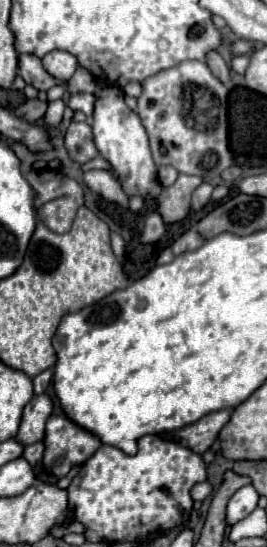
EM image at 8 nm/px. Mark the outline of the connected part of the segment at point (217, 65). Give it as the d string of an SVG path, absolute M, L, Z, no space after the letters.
M210 50L206 54L206 64L208 64L208 68L212 70L212 74L218 80L222 80L222 82L228 82L230 80L230 68L228 68L228 64L224 62L224 58L216 50Z

